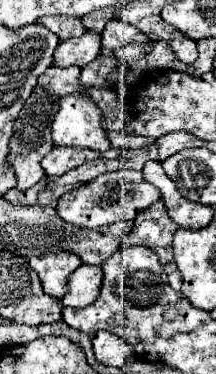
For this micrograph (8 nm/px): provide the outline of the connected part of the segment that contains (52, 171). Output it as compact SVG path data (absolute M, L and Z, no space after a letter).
M54 146L50 154L46 154L42 158L42 168L48 176L60 176L64 172L68 172L70 168L80 166L86 160L92 160L96 156L104 156L104 158L116 158L124 152L124 148L110 148L108 152L94 152L94 150L78 150L78 148L62 148L62 146Z

